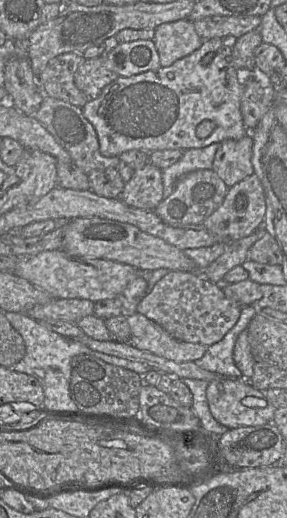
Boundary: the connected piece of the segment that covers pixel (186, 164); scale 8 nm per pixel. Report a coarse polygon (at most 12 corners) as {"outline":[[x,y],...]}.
{"outline":[[221,143],[183,152],[162,171],[163,197],[179,178],[192,171],[212,169]]}

